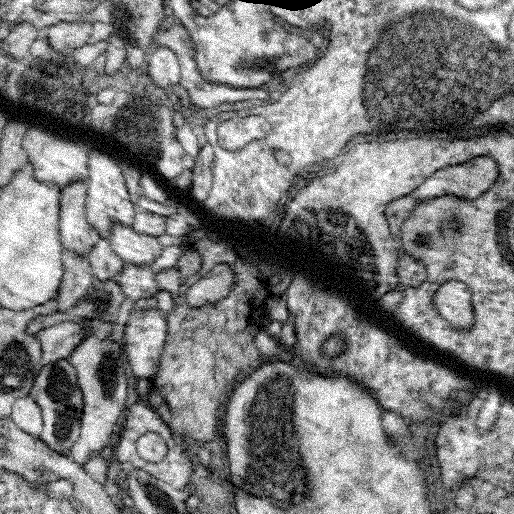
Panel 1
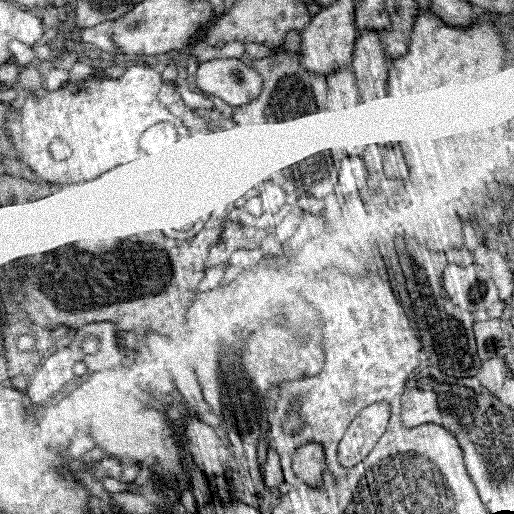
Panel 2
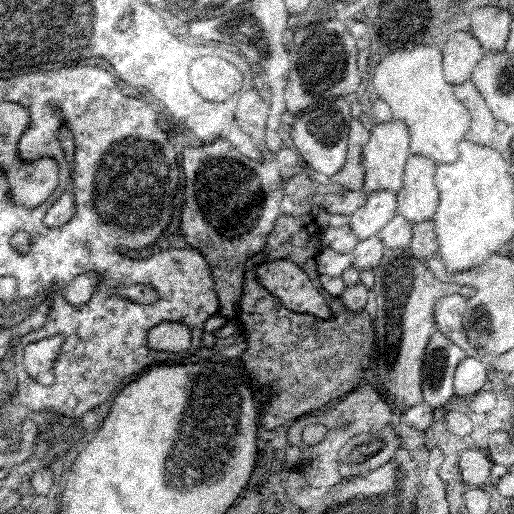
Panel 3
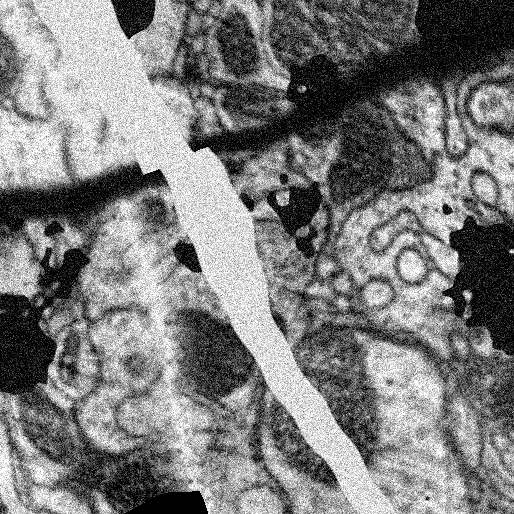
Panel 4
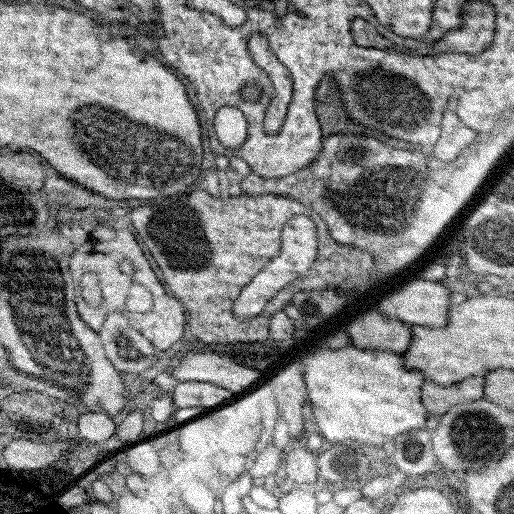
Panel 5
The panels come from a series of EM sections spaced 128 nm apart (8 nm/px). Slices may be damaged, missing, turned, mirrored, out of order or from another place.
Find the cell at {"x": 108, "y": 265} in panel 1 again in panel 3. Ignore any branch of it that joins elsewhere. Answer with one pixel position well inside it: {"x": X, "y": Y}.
{"x": 397, "y": 235}

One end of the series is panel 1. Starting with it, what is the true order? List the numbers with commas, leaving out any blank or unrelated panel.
1, 3, 5, 4, 2

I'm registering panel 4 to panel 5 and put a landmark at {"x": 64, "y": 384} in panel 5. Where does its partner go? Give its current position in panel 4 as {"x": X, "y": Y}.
{"x": 44, "y": 437}

